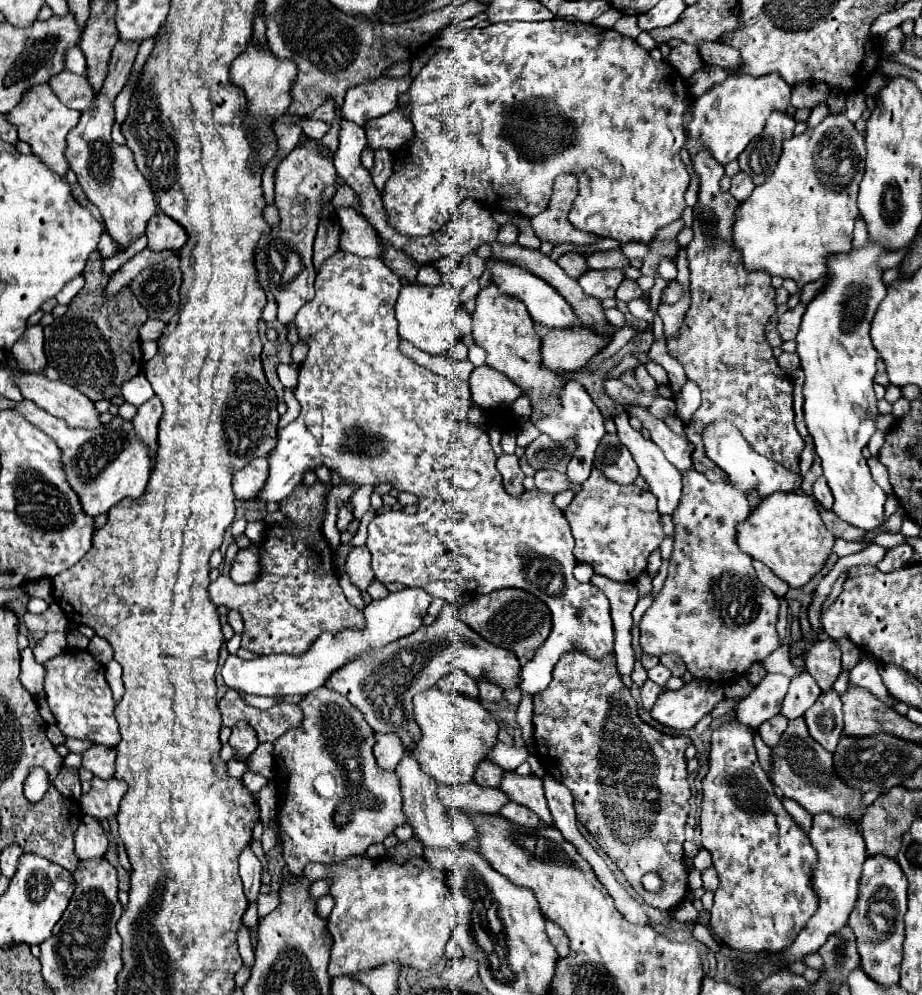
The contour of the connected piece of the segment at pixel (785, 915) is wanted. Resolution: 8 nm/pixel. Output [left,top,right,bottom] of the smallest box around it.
[699,720,817,954]

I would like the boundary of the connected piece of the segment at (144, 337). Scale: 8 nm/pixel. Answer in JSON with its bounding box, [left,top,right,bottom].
[139,320,165,342]

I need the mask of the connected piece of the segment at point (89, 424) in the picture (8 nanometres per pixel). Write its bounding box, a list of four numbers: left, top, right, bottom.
[17,370,99,428]

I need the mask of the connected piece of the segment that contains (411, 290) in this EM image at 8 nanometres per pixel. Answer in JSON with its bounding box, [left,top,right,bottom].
[395,284,459,356]

